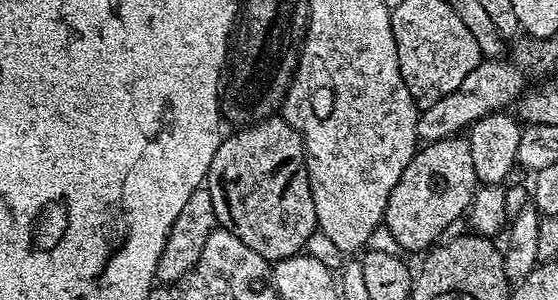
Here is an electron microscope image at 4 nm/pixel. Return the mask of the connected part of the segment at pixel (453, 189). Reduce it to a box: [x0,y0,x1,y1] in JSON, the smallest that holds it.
[384,135,479,254]

